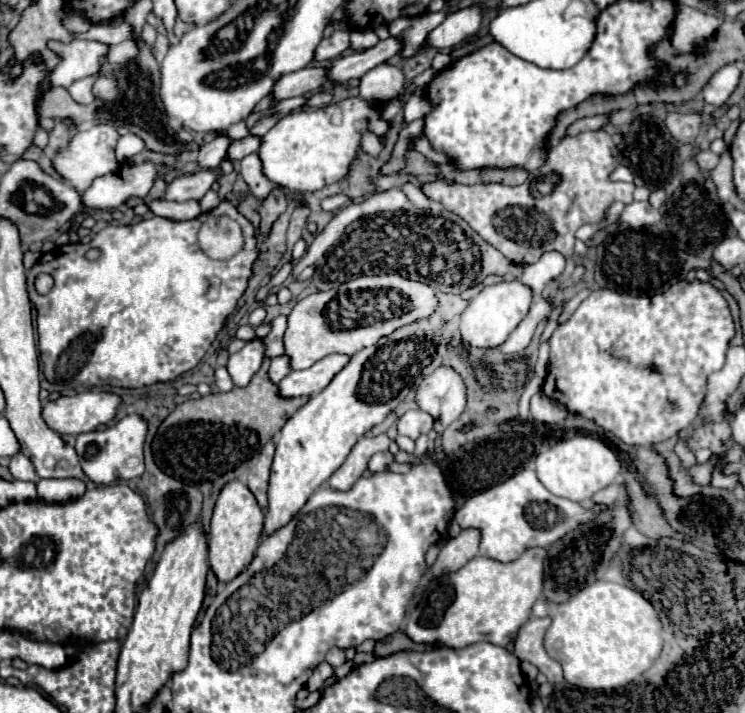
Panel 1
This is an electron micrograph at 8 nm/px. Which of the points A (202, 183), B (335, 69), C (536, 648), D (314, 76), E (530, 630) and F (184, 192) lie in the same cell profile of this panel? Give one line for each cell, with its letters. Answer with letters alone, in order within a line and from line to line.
A F
B
C E
D

